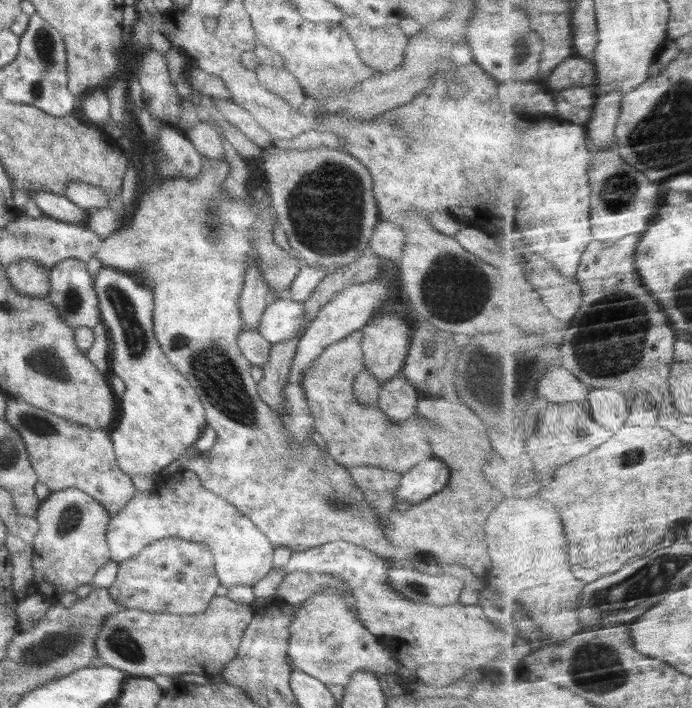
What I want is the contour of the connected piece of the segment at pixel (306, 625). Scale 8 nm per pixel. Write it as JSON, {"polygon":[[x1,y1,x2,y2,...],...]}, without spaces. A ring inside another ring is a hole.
{"polygon":[[332,586,315,592,302,604,295,605,295,616,290,623,288,656,297,670,305,672,325,684,339,684,343,687,349,683,351,674,356,671,370,671,381,675,396,673,398,670,397,660,392,657,392,652,387,648,385,642,372,634,358,619,358,614,350,610,345,601,345,592]]}

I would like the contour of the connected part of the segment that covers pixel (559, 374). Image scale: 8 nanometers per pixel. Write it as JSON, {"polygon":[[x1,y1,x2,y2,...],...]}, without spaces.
{"polygon":[[565,366,549,368,546,376,538,386,538,392,542,394,545,402,564,403,580,402,590,406,590,392,592,388,578,378]]}

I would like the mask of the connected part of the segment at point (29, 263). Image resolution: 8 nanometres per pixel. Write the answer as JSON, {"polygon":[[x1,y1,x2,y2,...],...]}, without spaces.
{"polygon":[[31,258,15,260,6,268,10,284,21,294,47,298,50,290,49,272,39,262]]}

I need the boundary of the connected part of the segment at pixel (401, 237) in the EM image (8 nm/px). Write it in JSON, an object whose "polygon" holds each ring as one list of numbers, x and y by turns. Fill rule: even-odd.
{"polygon":[[380,218,374,225,368,252,400,264,407,236,400,225]]}

